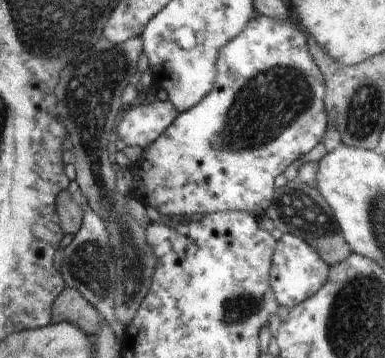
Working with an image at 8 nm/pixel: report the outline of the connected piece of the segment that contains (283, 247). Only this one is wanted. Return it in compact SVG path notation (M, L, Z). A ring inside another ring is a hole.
M283 234L277 241L269 271L271 288L279 308L294 309L304 300L310 299L328 279L328 264L319 253L301 237Z

